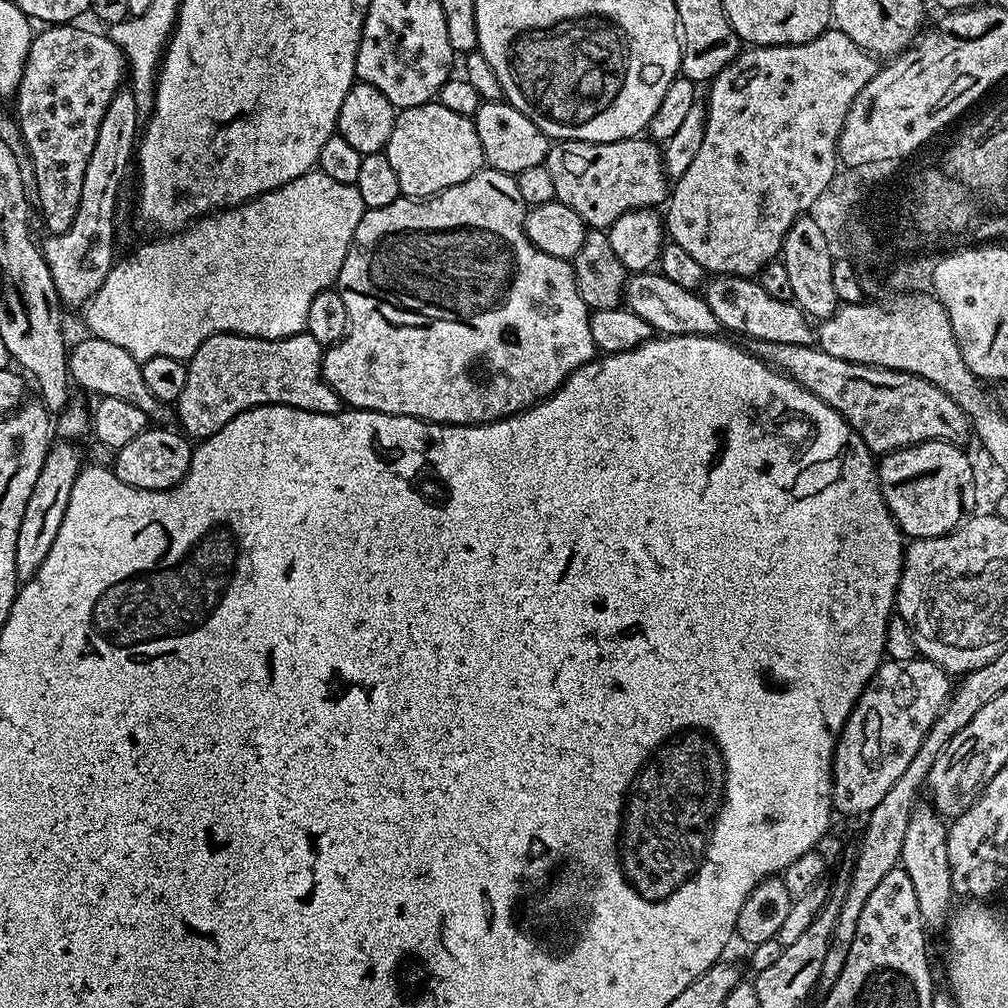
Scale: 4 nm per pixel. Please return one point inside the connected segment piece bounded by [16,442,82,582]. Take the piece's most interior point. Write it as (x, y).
(44, 513)

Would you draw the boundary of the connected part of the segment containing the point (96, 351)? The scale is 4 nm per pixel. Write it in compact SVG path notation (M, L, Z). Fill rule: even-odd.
M87 338L80 340L76 345L71 345L67 353L67 360L76 360L76 374L72 378L77 385L85 388L88 392L97 392L97 397L113 396L122 398L125 402L134 402L138 410L142 410L149 418L149 421L160 422L164 416L165 405L146 386L146 378L142 378L140 369L141 361L130 358L122 346L114 346L114 342ZM84 360L84 364L80 364Z

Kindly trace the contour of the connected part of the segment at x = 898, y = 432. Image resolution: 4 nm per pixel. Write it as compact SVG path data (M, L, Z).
M754 340L751 341L750 351L765 364L789 376L791 380L798 382L806 390L810 390L810 394L822 398L822 402L826 402L827 408L832 409L833 413L856 433L865 448L873 454L897 452L900 448L908 448L911 444L921 444L927 440L964 442L960 440L970 436L970 425L965 412L938 386L926 382L920 376L869 364L846 362L842 358L834 358L834 354L826 354L819 346L812 344L782 346L778 342Z

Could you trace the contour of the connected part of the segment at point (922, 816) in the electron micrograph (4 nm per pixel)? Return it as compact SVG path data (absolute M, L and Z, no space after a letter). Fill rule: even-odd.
M931 803L916 804L908 816L908 825L904 828L904 841L900 844L899 863L910 874L910 882L914 882L914 895L918 898L918 910L922 910L925 925L943 925L953 907L954 893L950 862L946 854L948 841L948 824Z

